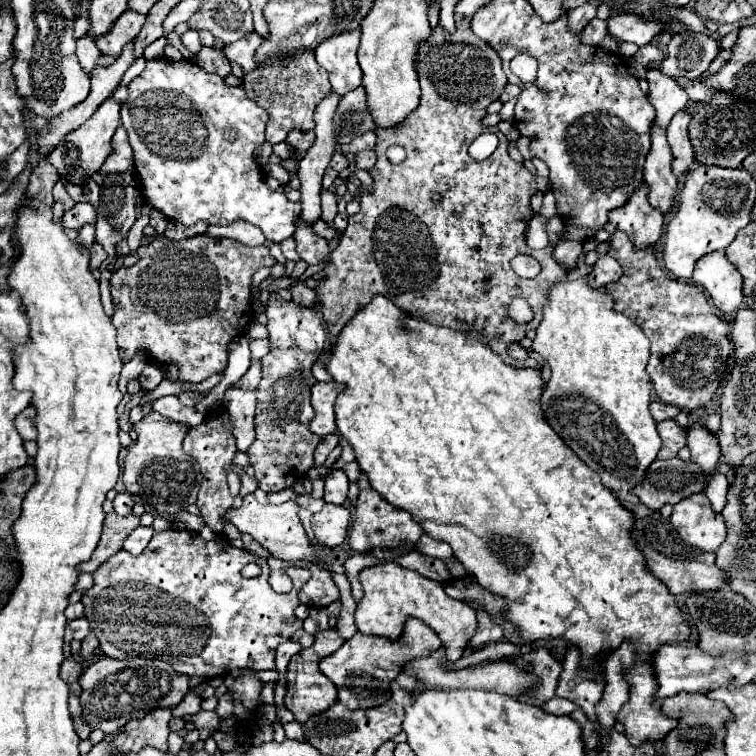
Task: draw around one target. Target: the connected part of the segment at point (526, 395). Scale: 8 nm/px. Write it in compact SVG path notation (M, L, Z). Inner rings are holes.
M377 295L371 299L371 303L361 309L353 321L343 329L343 333L337 337L335 349L329 353L329 361L325 367L337 383L345 385L345 391L337 397L335 403L335 413L339 413L337 419L337 429L341 427L341 435L351 443L359 467L369 475L369 483L375 491L379 491L391 505L405 509L411 513L411 517L421 523L423 531L437 539L445 541L451 545L455 559L467 569L469 575L473 575L483 589L507 599L503 617L515 625L519 635L525 641L535 641L535 639L557 639L563 637L569 641L569 645L577 647L581 653L581 675L585 679L595 679L601 671L601 657L613 653L623 641L629 641L635 651L635 663L629 671L625 671L625 681L629 683L629 701L623 705L623 709L617 715L617 721L623 723L625 735L633 747L643 745L645 741L657 743L667 737L671 729L677 727L677 719L667 717L657 705L655 705L655 693L657 693L657 679L653 671L653 655L657 649L665 643L683 643L689 639L691 631L681 617L679 605L675 601L675 595L669 593L667 585L663 585L649 569L645 563L645 557L637 543L633 541L633 525L635 525L635 515L625 509L617 497L603 487L599 475L593 473L593 469L587 469L581 465L579 457L559 439L559 435L549 427L549 423L543 417L541 409L541 393L545 389L545 383L541 379L539 369L517 369L511 365L505 365L499 355L495 355L487 345L483 345L483 339L477 333L463 335L453 329L443 329L437 325L427 325L425 321L411 321L411 317L403 317L399 313L399 307L395 307L387 297Z

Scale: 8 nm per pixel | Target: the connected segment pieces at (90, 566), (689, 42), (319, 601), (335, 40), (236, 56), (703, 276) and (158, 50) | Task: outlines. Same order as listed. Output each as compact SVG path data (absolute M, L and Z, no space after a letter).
M109 513L105 517L105 541L99 541L93 557L89 561L85 561L83 565L79 565L79 571L93 573L105 559L109 559L111 555L115 555L121 549L123 541L127 539L127 535L135 527L139 527L139 517L137 515L121 517L117 513Z
M685 29L671 37L661 71L669 77L683 75L687 79L697 79L717 57L717 53L719 45L709 35Z
M295 561L295 565L305 567L313 573L313 577L299 591L301 603L321 609L339 599L339 589L333 583L333 577L327 569L321 569L317 563L309 563L309 561Z
M351 31L329 37L329 41L323 41L315 49L315 59L329 71L331 89L337 95L345 95L361 85L363 73L357 63L357 47L359 31Z
M249 33L247 37L225 45L223 55L227 61L237 63L245 73L251 73L257 67L253 61L253 55L255 55L255 49L261 45L261 41L263 41L263 37L259 37L257 33Z
M715 251L699 259L691 279L711 295L715 307L725 315L737 311L745 301L741 293L743 279L739 271L727 261L723 251Z
M165 36L160 37L159 39L151 43L151 45L148 45L145 48L144 58L155 59L155 58L163 57L164 48L167 44L168 44L167 38Z

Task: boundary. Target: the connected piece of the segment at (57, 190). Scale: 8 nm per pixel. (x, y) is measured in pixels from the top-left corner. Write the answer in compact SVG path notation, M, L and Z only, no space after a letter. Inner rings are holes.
M61 181L55 183L52 193L56 202L59 201L63 203L64 211L68 211L75 205L74 200L69 196Z

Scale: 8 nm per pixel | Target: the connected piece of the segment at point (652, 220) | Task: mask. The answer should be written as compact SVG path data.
M645 183L631 195L627 205L609 213L609 223L627 233L635 249L655 245L663 233L663 215L649 205Z

